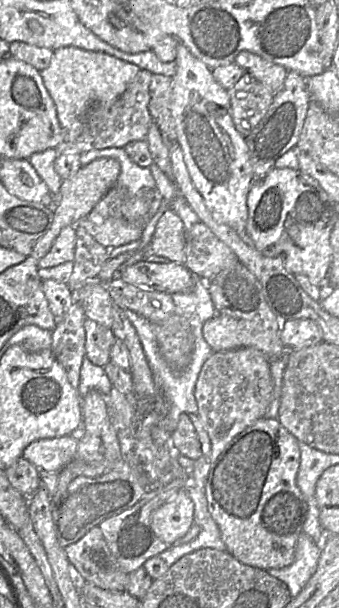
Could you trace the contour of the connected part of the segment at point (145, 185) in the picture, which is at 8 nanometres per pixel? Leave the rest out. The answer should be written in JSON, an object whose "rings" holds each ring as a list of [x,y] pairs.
{"rings":[[[124,148],[91,150],[81,154],[82,166],[99,158],[112,158],[120,164],[116,184],[125,187],[129,198],[122,207],[123,218],[133,223],[144,223],[153,199],[156,197],[156,183],[149,168],[137,165]]]}

